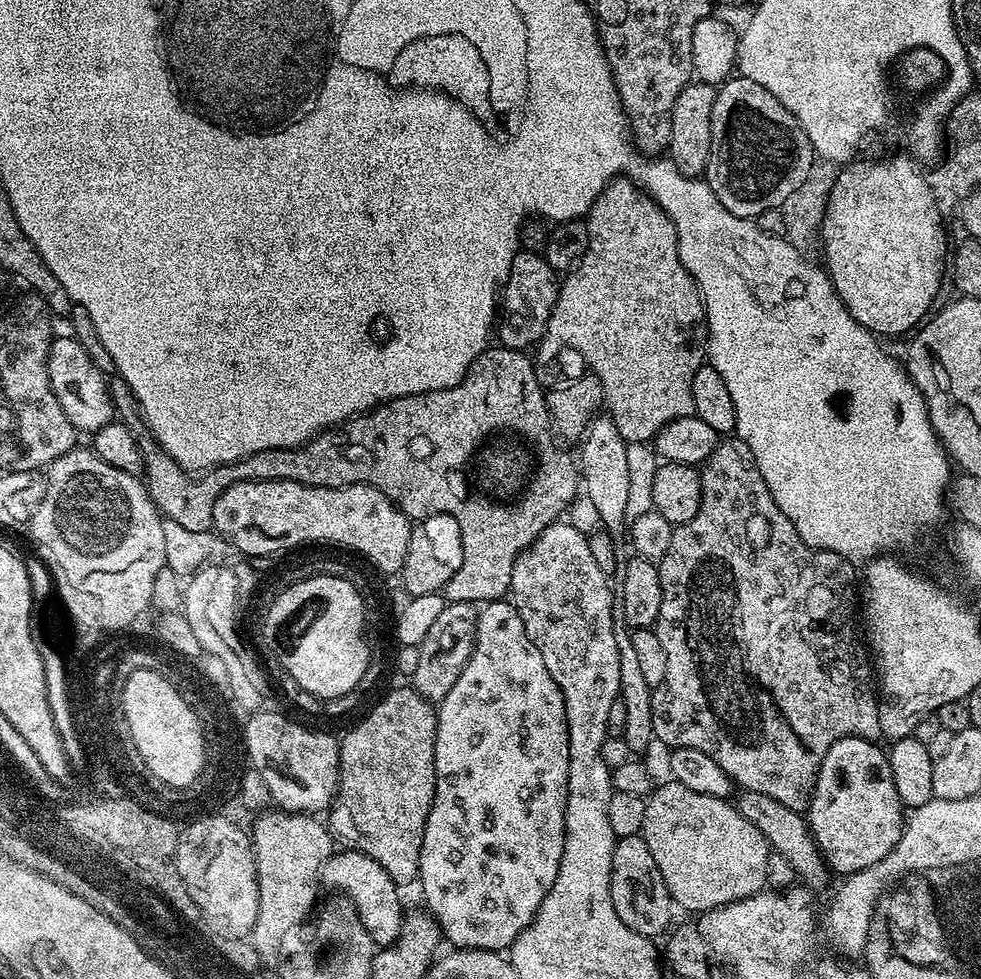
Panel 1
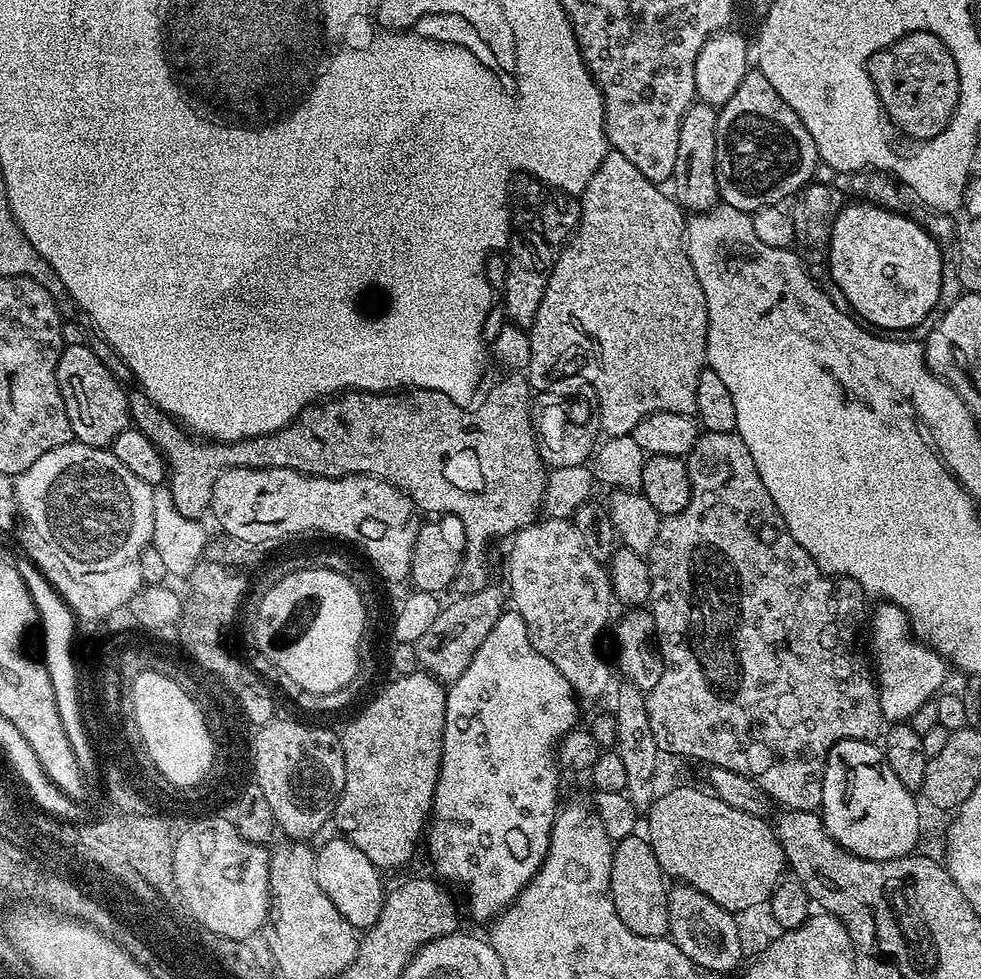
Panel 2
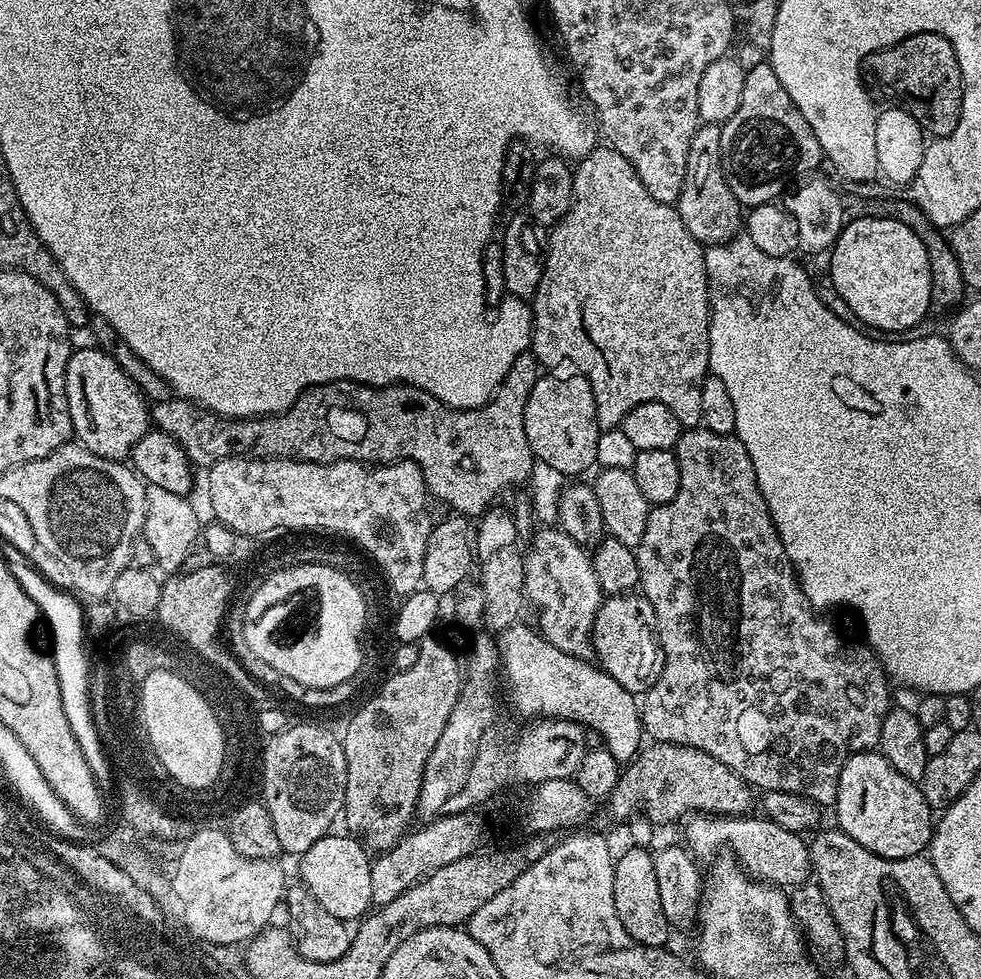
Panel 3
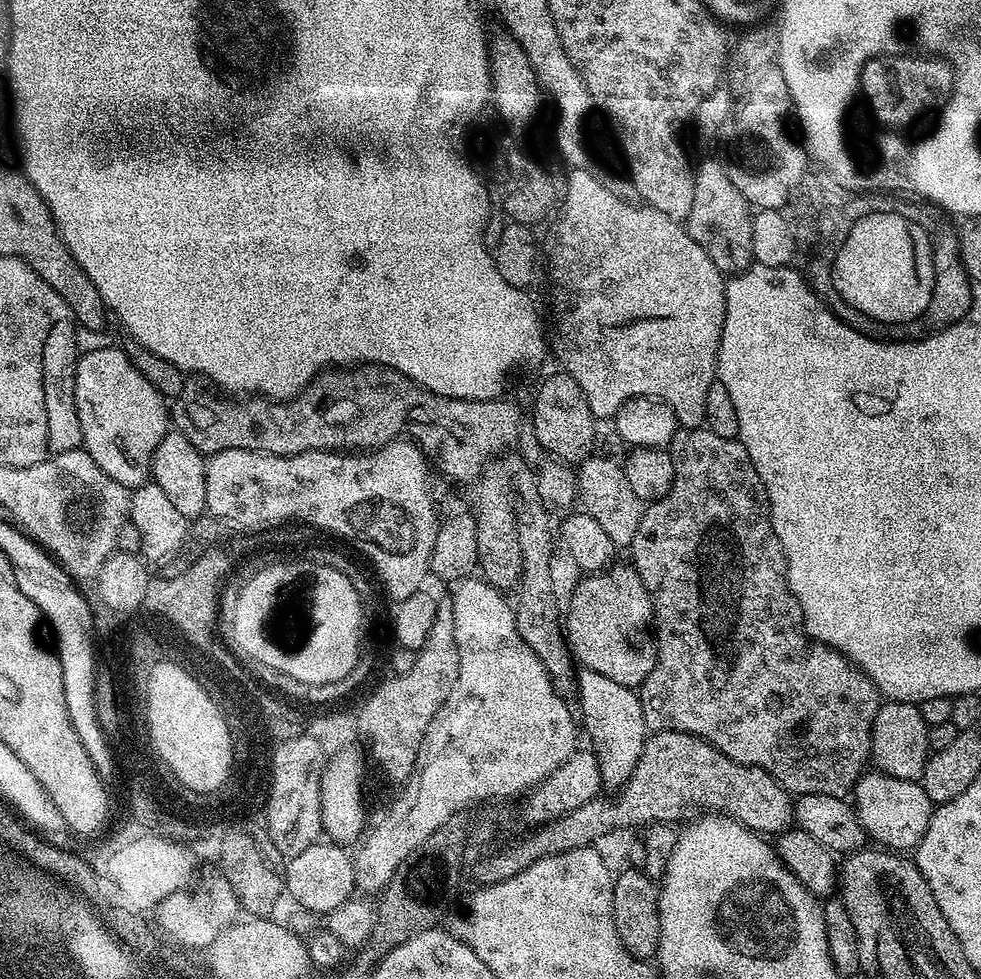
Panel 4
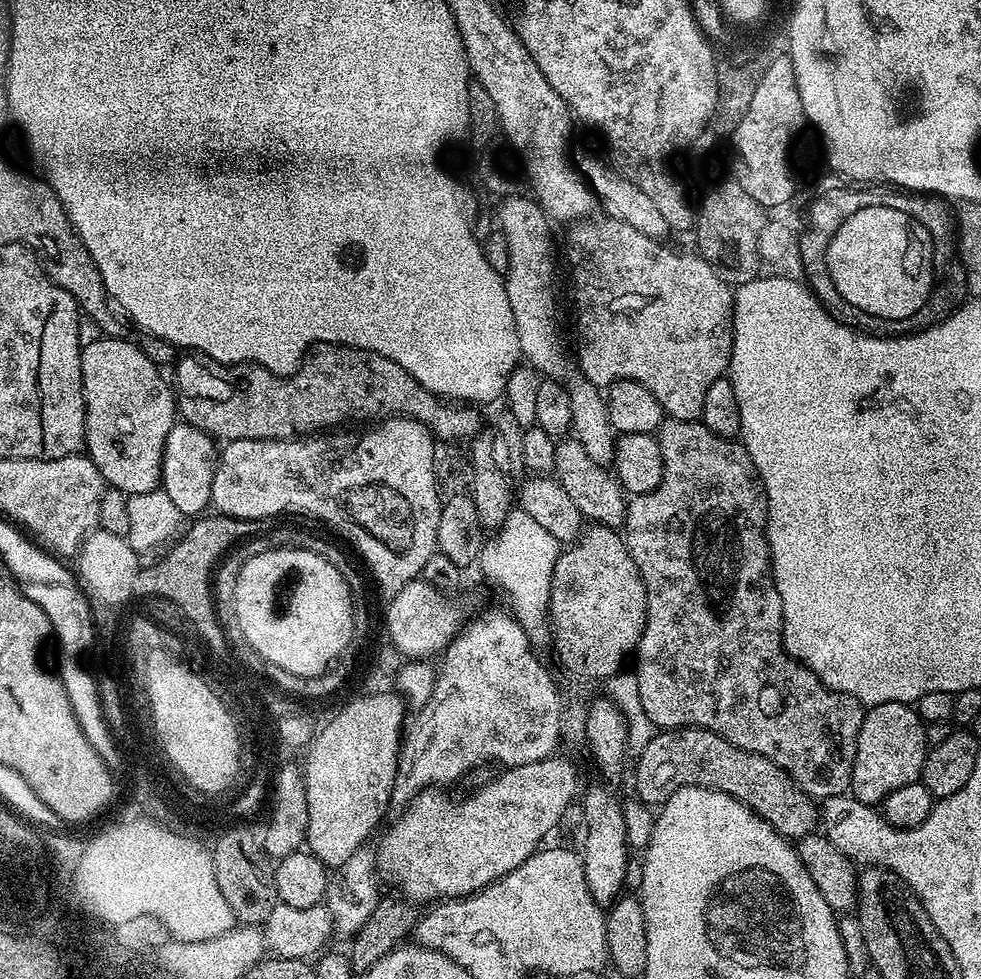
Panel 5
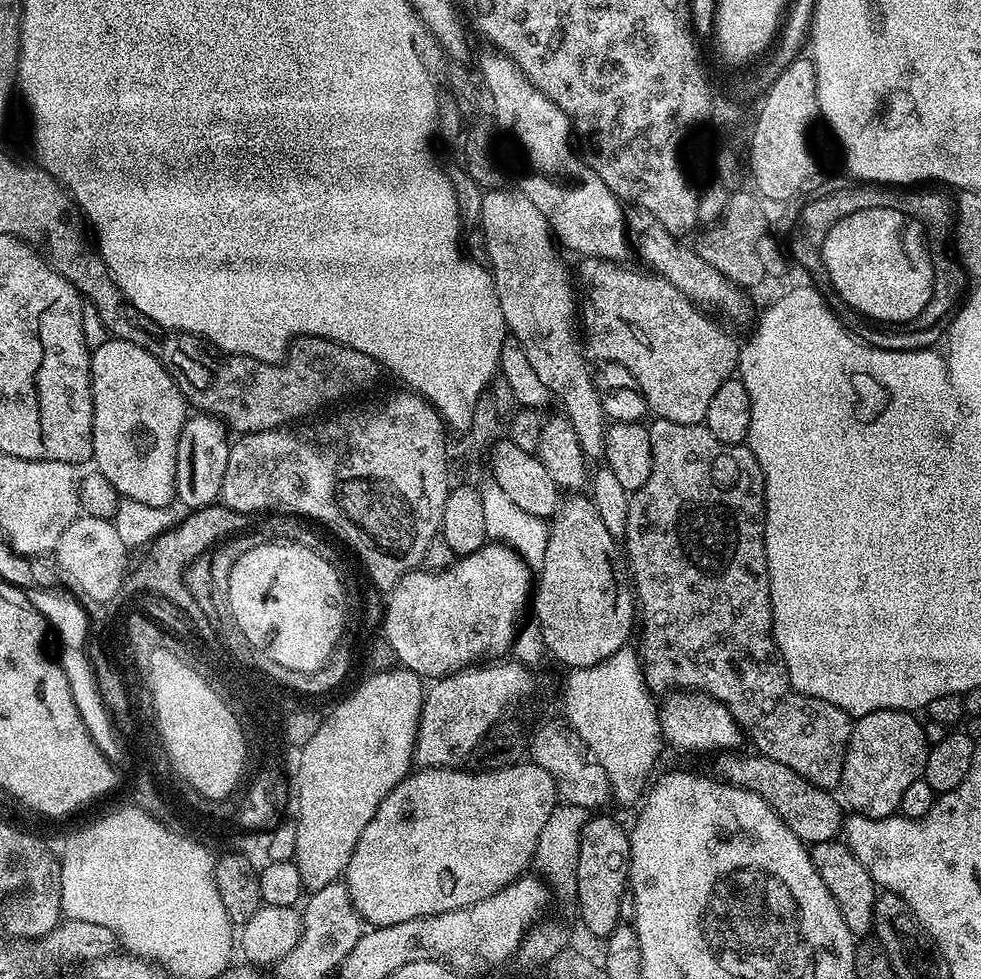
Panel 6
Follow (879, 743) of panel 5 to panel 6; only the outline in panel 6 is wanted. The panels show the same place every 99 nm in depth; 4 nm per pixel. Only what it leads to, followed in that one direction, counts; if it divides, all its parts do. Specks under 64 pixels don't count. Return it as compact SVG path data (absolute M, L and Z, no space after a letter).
M891 708L874 710L853 723L838 788L844 791L843 803L849 809L852 807L855 815L870 818L897 815L904 791L923 777L930 745L923 723L916 718L913 713Z

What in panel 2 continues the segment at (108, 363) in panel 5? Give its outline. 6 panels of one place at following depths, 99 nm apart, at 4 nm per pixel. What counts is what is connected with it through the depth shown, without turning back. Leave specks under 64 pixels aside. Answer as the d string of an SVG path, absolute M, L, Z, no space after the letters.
M87 343L69 344L58 358L58 390L62 394L62 402L66 406L66 414L70 418L73 437L81 444L89 444L95 448L108 448L124 428L129 427L128 392L116 381L116 376L100 361L100 356Z

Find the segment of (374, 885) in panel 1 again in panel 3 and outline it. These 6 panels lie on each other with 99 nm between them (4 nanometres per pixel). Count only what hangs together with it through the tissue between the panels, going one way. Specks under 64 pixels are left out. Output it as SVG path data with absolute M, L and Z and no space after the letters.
M343 834L323 836L310 850L299 857L300 880L309 897L315 900L322 910L334 914L334 918L345 922L359 921L373 907L370 890L370 853L355 836Z

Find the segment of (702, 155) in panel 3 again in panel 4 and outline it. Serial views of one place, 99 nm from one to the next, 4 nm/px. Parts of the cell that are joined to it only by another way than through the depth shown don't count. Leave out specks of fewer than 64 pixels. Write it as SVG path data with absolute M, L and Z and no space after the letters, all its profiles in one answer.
M704 160L694 168L694 206L690 206L690 214L686 227L690 238L710 254L710 262L718 266L725 274L743 272L753 263L752 243L754 242L753 205L742 198L742 190L738 190L730 180L730 174L723 163L716 160Z

